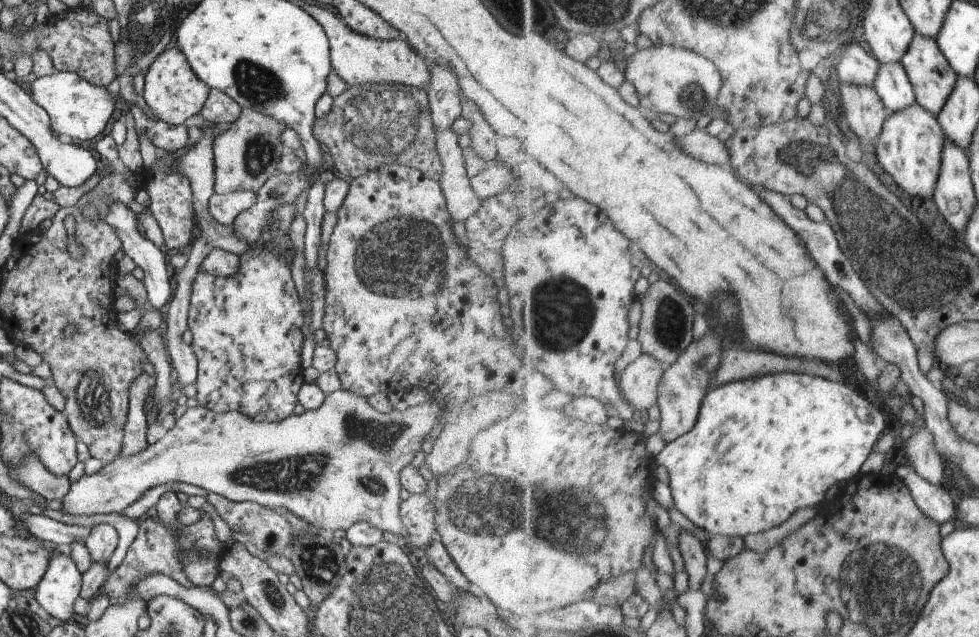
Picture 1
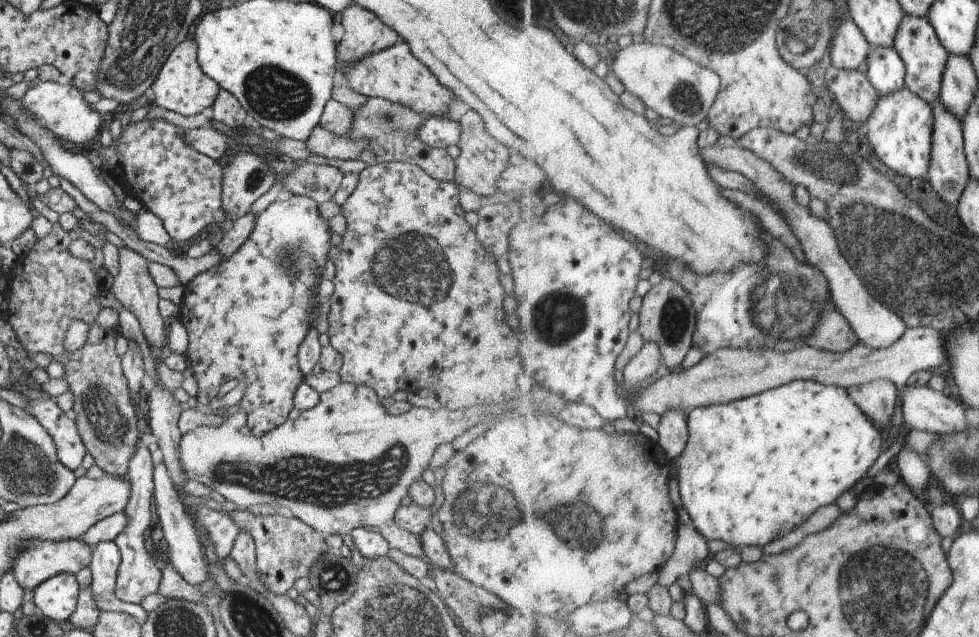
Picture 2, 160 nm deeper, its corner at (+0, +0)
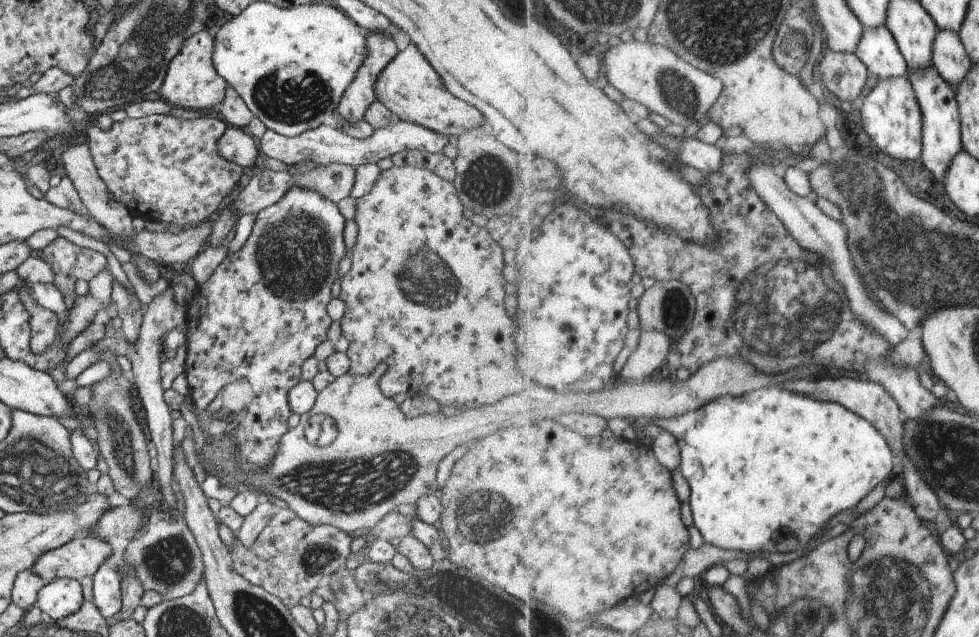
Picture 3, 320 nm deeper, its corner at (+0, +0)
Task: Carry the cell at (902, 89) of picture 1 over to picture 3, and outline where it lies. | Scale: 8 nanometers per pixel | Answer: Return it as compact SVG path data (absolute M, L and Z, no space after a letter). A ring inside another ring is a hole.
M886 24L877 28L864 28L856 55L879 79L907 76L909 72L898 40Z

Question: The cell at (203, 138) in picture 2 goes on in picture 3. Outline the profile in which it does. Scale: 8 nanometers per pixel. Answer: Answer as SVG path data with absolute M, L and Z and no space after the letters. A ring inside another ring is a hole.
M227 127L216 142L218 153L241 168L254 168L258 145L245 128Z

